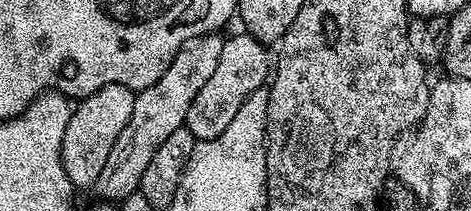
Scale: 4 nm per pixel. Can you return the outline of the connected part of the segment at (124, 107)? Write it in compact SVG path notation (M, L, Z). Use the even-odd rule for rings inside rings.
M108 84L74 106L72 120L68 120L68 128L64 130L62 145L62 163L64 172L68 172L68 180L72 180L75 188L93 187L94 182L104 172L104 164L108 164L108 152L112 152L112 144L116 144L116 136L124 132L124 124L132 120L132 104L135 91L120 84Z

